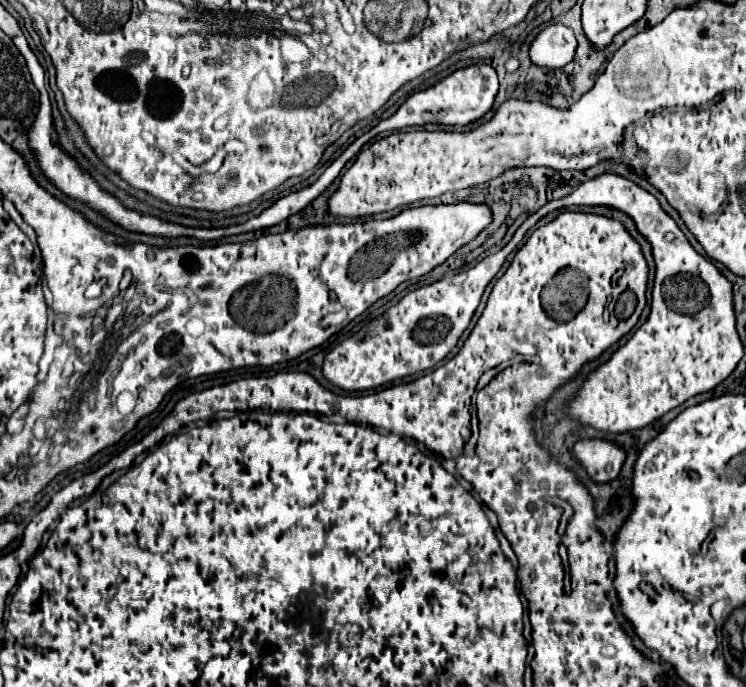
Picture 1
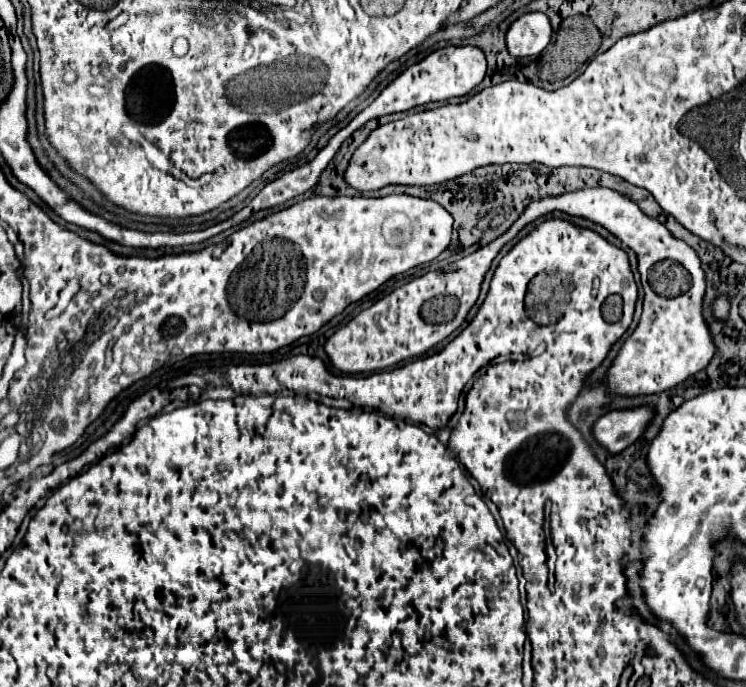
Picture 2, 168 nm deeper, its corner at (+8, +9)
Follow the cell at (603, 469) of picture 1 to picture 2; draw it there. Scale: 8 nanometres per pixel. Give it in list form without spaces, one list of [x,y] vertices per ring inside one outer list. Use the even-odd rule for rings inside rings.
[[[652,408],[612,410],[596,420],[592,426],[594,440],[610,454],[620,454],[626,446],[634,444],[648,422],[652,420]]]

